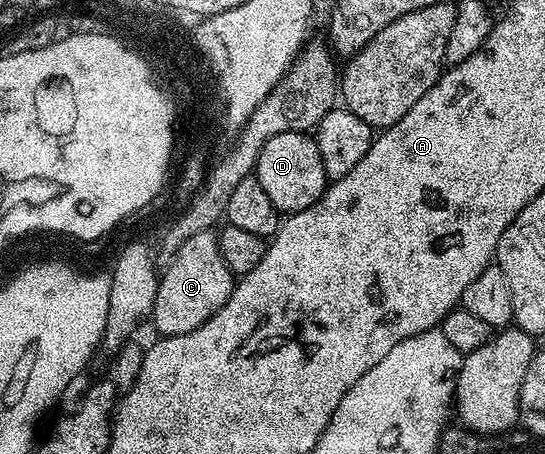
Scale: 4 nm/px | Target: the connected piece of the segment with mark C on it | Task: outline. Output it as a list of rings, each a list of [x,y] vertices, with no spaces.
[[[213,230],[195,232],[189,240],[183,240],[183,248],[179,248],[179,252],[175,252],[173,259],[164,267],[157,283],[151,319],[151,326],[158,330],[158,335],[179,336],[183,332],[191,332],[211,320],[211,316],[227,304],[235,276],[227,268],[217,240],[218,235]]]

